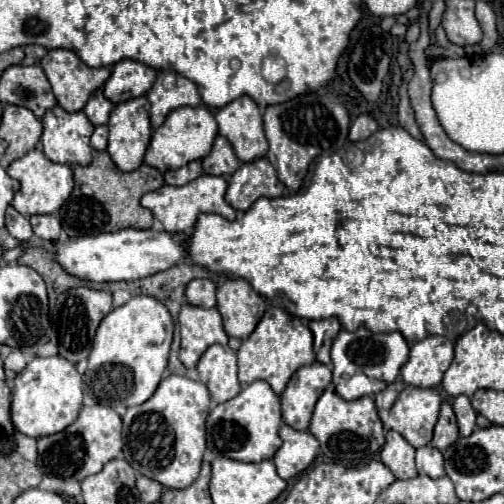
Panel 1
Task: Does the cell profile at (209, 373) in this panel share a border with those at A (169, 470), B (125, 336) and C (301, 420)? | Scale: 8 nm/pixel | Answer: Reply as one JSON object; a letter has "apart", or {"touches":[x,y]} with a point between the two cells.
{"A":{"touches":[206,388]},"B":"apart","C":"apart"}

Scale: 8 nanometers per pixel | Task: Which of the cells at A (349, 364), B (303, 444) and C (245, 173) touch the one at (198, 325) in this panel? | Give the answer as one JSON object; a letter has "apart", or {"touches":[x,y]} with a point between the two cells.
{"A":"apart","B":"apart","C":"apart"}

